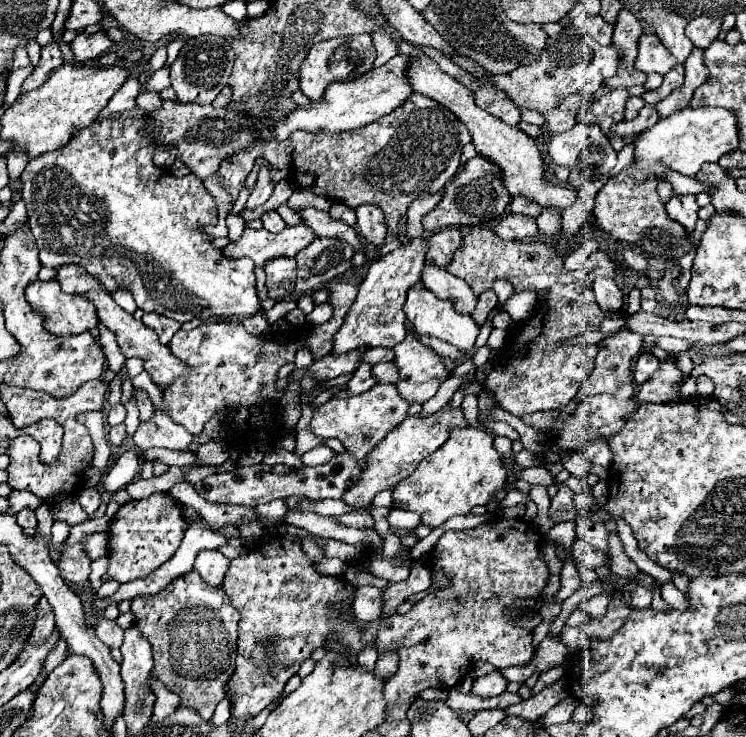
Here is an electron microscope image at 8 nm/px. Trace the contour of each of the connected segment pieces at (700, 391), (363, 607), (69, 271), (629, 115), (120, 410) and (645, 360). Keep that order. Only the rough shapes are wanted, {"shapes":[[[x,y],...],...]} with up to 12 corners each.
{"shapes":[[[706,376],[696,379],[698,397],[712,397],[714,384]],[[357,588],[352,610],[358,621],[380,618],[382,591]],[[82,265],[58,267],[54,279],[64,293],[102,291]],[[630,97],[626,103],[626,119],[634,119],[644,107],[642,97]],[[122,403],[110,407],[108,425],[118,425],[126,417]],[[652,353],[636,359],[634,381],[642,385],[660,367]]]}

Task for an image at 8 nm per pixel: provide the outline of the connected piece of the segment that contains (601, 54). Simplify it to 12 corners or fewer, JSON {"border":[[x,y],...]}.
{"border":[[566,27],[536,61],[492,75],[518,111],[548,113],[616,73],[614,45]]}

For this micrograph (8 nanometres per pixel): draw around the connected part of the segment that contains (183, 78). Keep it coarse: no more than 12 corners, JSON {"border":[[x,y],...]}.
{"border":[[212,35],[188,39],[170,65],[180,103],[212,103],[234,51]]}

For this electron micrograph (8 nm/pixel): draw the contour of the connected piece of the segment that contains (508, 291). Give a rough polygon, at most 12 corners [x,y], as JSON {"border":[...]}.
{"border":[[494,281],[494,293],[506,303],[514,291],[508,281]]}

